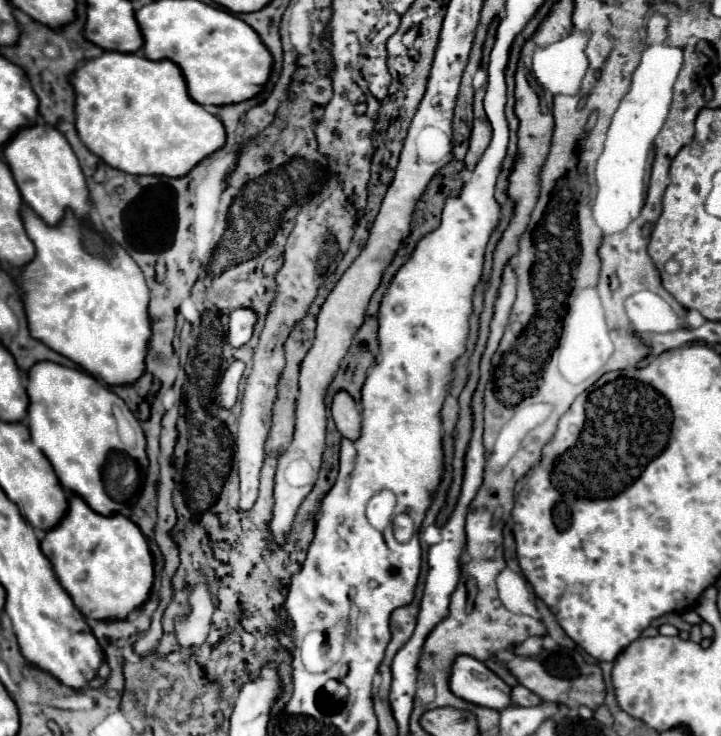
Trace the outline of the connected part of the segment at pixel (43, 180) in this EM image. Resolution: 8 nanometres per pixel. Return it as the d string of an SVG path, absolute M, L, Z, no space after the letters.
M34 124L20 128L4 146L2 156L12 170L22 200L50 226L58 224L64 210L70 208L78 216L88 216L88 186L80 164L66 142L64 134L50 124Z

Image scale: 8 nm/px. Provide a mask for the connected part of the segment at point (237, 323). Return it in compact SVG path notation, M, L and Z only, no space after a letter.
M238 308L230 314L228 318L228 332L226 332L226 342L232 348L240 348L244 346L250 336L252 336L252 328L256 322L256 314L250 308Z

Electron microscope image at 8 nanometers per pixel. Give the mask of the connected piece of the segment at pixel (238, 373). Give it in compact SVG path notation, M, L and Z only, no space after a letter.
M236 360L222 376L220 384L218 384L218 408L226 408L230 410L236 404L238 398L238 382L244 374L244 362Z

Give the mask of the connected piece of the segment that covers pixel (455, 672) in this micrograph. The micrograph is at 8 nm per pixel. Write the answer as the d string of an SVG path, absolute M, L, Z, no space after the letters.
M466 654L454 660L448 686L458 698L484 708L502 710L510 706L510 686L506 686L480 660Z

